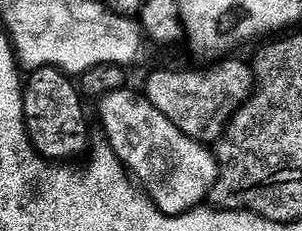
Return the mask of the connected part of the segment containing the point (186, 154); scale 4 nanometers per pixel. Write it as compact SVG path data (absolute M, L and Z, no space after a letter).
M133 89L111 92L99 99L101 104L101 127L105 130L107 140L113 154L129 172L130 176L139 184L140 190L149 196L150 203L154 203L165 215L182 215L188 211L196 211L208 200L211 189L217 180L217 156L209 151L204 142L187 137L144 94L133 92Z

